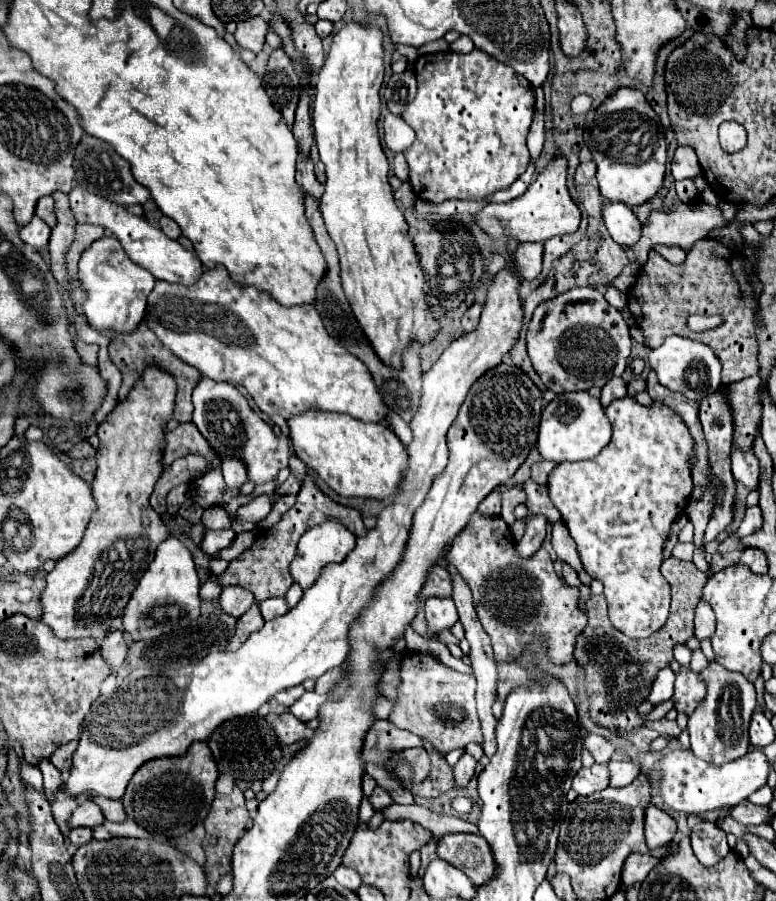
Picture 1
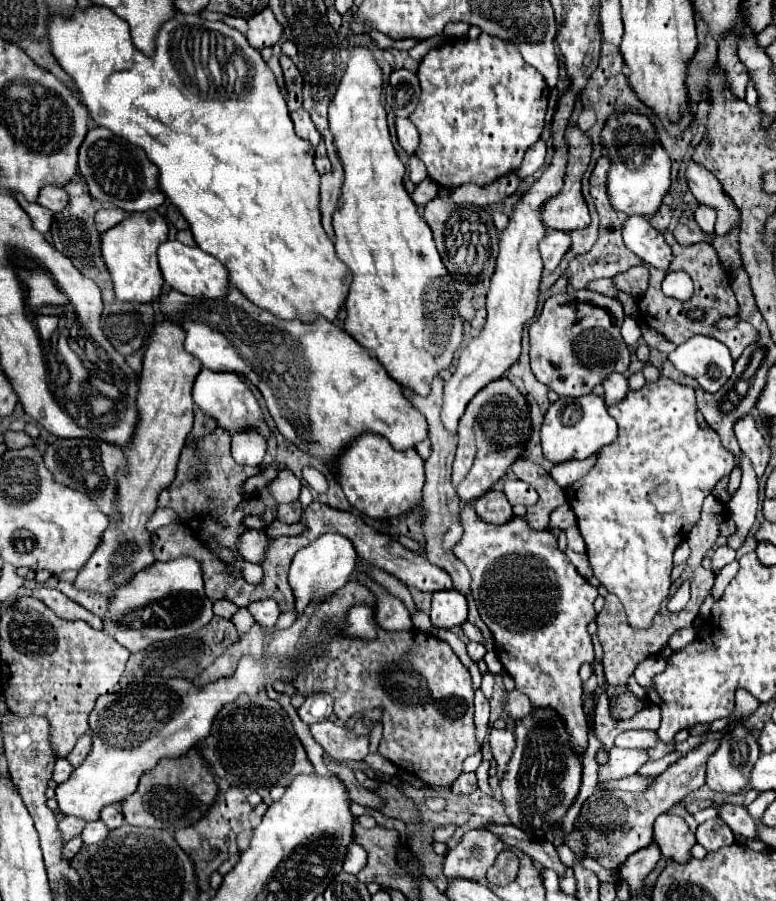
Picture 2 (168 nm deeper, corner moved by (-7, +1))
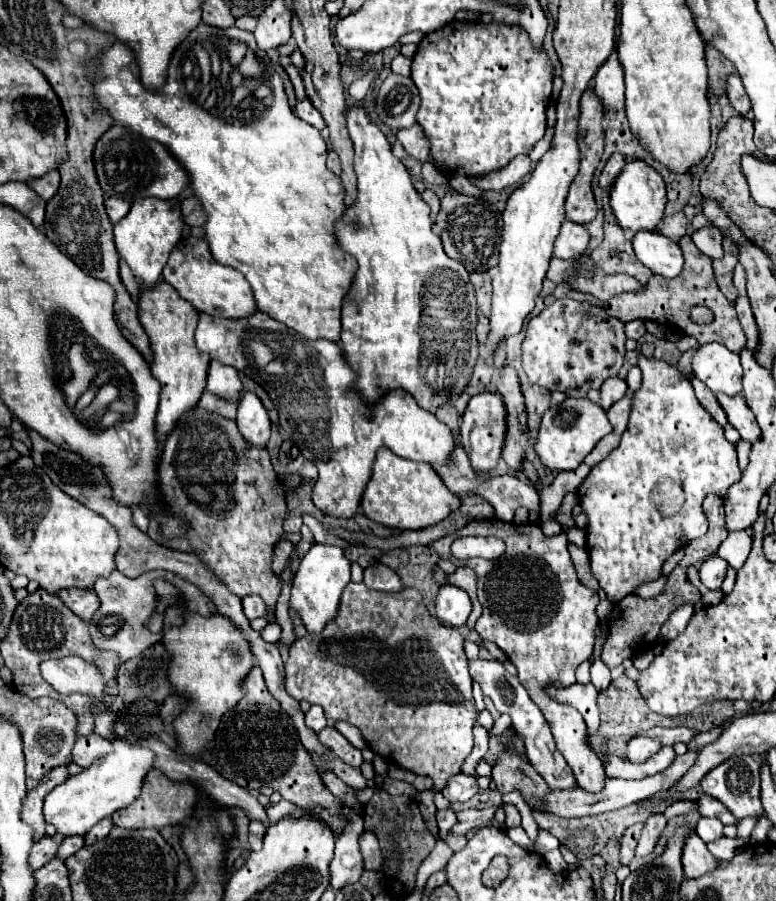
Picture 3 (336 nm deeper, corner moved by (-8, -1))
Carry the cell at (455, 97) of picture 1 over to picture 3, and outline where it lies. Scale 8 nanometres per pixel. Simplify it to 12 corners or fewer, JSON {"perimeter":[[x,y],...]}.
{"perimeter":[[448,22],[412,58],[432,164],[484,176],[546,132],[552,64]]}

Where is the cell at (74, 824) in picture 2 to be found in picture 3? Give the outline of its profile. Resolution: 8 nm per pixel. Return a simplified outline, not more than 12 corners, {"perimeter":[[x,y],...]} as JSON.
{"perimeter":[[60,832],[44,836],[32,846],[30,864],[44,866],[52,858],[64,836]]}

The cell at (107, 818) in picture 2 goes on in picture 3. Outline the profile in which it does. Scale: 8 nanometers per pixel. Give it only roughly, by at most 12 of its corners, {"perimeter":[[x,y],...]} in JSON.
{"perimeter":[[110,818],[100,820],[84,838],[86,844],[104,840],[114,828]]}

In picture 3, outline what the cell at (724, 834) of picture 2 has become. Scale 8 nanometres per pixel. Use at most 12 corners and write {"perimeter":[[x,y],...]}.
{"perimeter":[[700,818],[696,834],[708,844],[724,836],[722,822]]}

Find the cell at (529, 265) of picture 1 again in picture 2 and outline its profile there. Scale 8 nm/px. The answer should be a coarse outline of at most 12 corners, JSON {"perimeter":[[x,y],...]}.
{"perimeter":[[551,230],[539,244],[543,264],[553,272],[571,248],[569,232]]}

